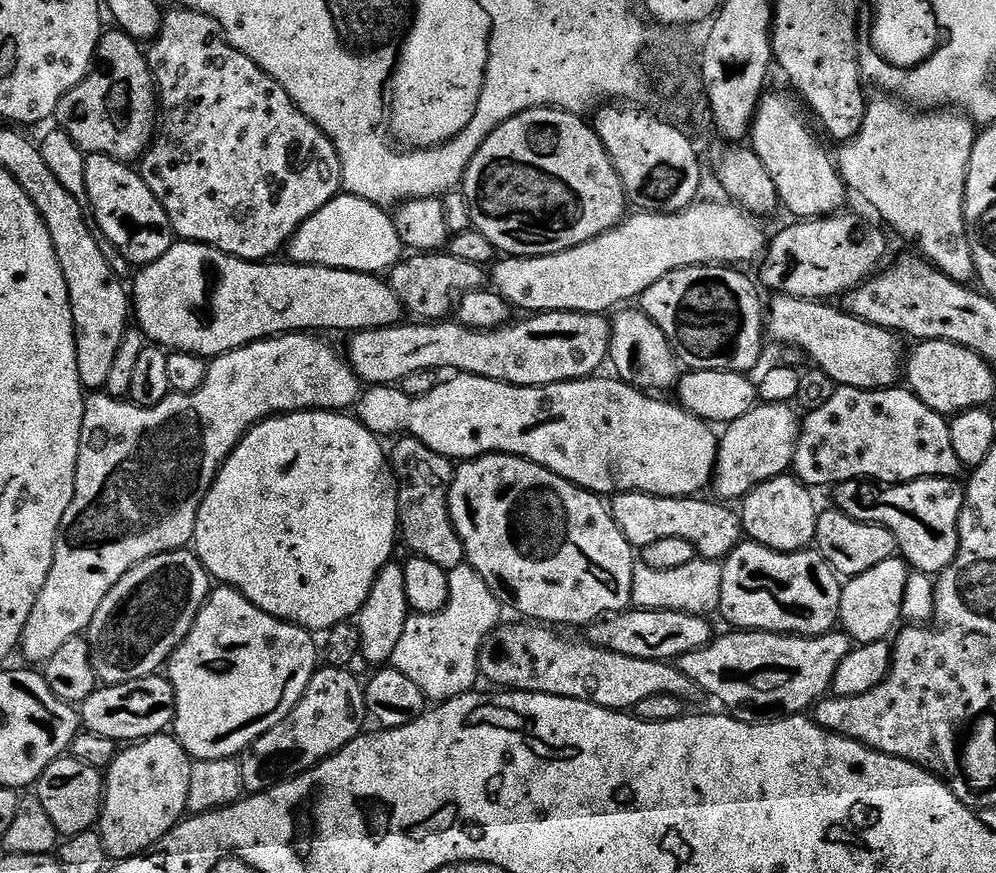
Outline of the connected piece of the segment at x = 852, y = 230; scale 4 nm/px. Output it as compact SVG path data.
M848 210L792 223L796 224L782 229L777 236L769 239L759 265L759 283L764 283L769 293L828 302L833 299L831 296L843 297L857 288L885 263L887 238L878 229L867 228Z

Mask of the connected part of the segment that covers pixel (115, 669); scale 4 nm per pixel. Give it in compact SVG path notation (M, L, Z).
M195 551L159 552L157 556L135 564L114 586L114 590L102 598L102 606L98 606L98 614L94 614L86 633L90 662L96 671L97 681L107 686L159 673L167 665L174 649L186 638L190 626L194 626L194 618L208 602L209 591L208 571Z

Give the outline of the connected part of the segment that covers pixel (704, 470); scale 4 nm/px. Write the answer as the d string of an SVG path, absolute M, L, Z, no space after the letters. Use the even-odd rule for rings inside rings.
M456 374L451 377L453 380L441 379L430 394L414 397L407 396L399 387L378 384L361 391L354 415L375 436L396 438L407 434L453 462L497 454L520 456L587 492L645 492L651 496L681 498L703 493L700 491L711 485L716 470L718 436L712 433L713 425L687 412L679 403L655 400L652 397L655 395L633 388L625 380L603 380L602 377L596 374L583 380L527 388L481 376Z

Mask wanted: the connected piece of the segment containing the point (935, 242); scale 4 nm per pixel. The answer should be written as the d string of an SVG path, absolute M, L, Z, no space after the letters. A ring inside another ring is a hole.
M880 94L877 100L868 100L868 109L862 122L862 130L852 140L843 141L839 145L840 153L835 153L834 163L840 169L840 177L844 180L849 193L857 192L898 235L904 240L909 240L913 244L915 251L923 259L927 260L932 267L937 268L942 274L946 274L950 279L956 280L960 284L968 284L976 276L974 258L970 250L968 241L968 227L964 221L964 199L966 198L966 182L968 181L968 154L970 145L978 135L978 128L967 115L956 110L917 110L912 106L905 106L899 99L888 94Z

